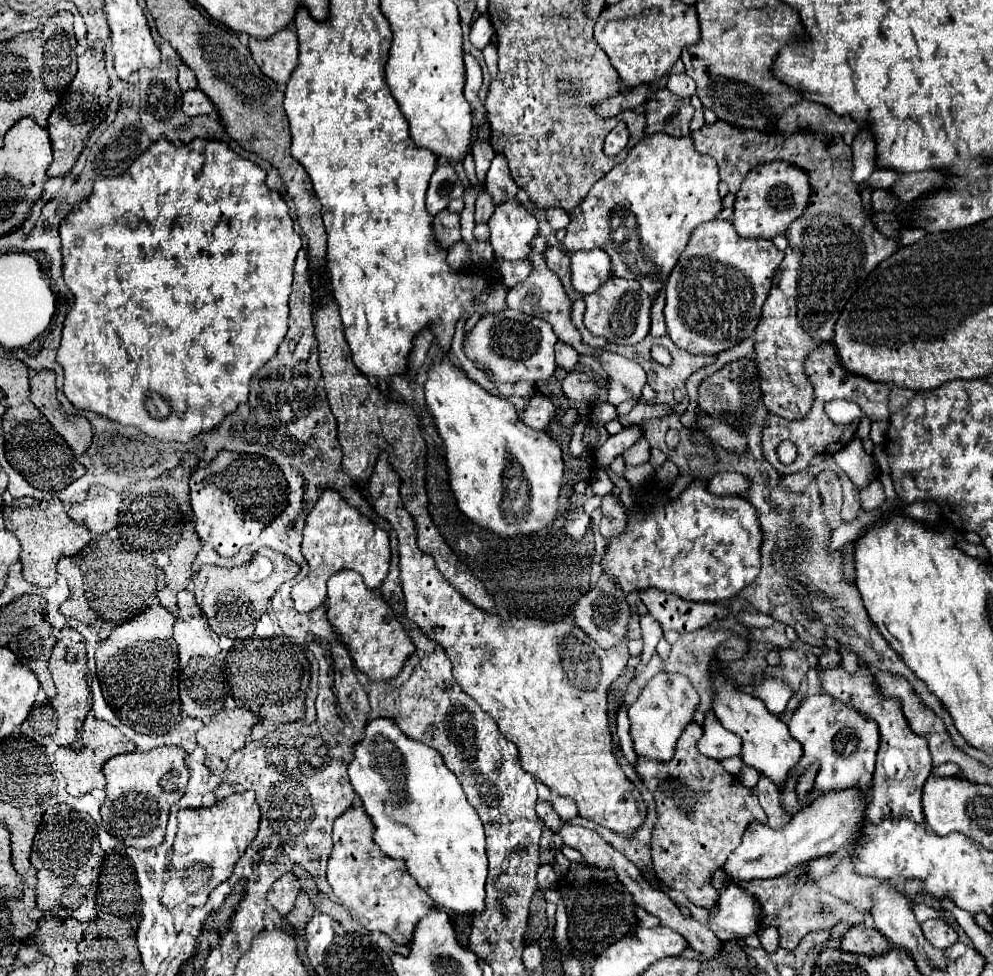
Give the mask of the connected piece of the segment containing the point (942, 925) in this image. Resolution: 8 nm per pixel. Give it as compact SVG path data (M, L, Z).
M929 919L929 921L921 923L921 929L923 929L925 937L929 939L929 943L937 949L951 947L959 939L957 931L949 923L945 923L943 919Z

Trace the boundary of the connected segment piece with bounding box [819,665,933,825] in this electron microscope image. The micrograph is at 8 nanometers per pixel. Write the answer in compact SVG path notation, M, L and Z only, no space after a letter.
M841 665L835 669L819 669L821 675L821 685L825 693L831 697L855 707L865 719L871 719L879 727L881 743L877 749L877 767L875 767L875 777L873 777L873 795L871 803L867 807L867 821L869 823L881 823L881 819L889 817L905 817L911 819L917 825L925 823L923 811L921 811L921 789L927 777L931 775L931 753L927 747L927 741L921 735L915 735L907 727L907 719L901 713L901 703L895 699L885 699L875 691L875 681L871 673L861 667L855 675L849 675Z

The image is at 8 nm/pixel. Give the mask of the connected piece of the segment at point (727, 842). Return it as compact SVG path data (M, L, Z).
M691 723L677 741L677 753L669 763L639 757L637 773L645 787L657 799L657 823L651 835L651 857L657 877L675 891L681 891L691 903L707 907L717 899L711 875L739 847L747 827L757 821L767 825L767 815L759 807L753 787L745 787L729 775L719 761L697 751L703 729Z

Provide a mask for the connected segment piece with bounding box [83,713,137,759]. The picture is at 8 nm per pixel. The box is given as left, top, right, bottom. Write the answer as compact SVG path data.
M89 713L83 721L83 743L87 745L87 753L95 753L95 757L97 749L101 749L105 753L103 757L109 759L119 753L137 751L131 739L127 739L117 727L107 727L107 723L103 719L93 717L93 713Z

